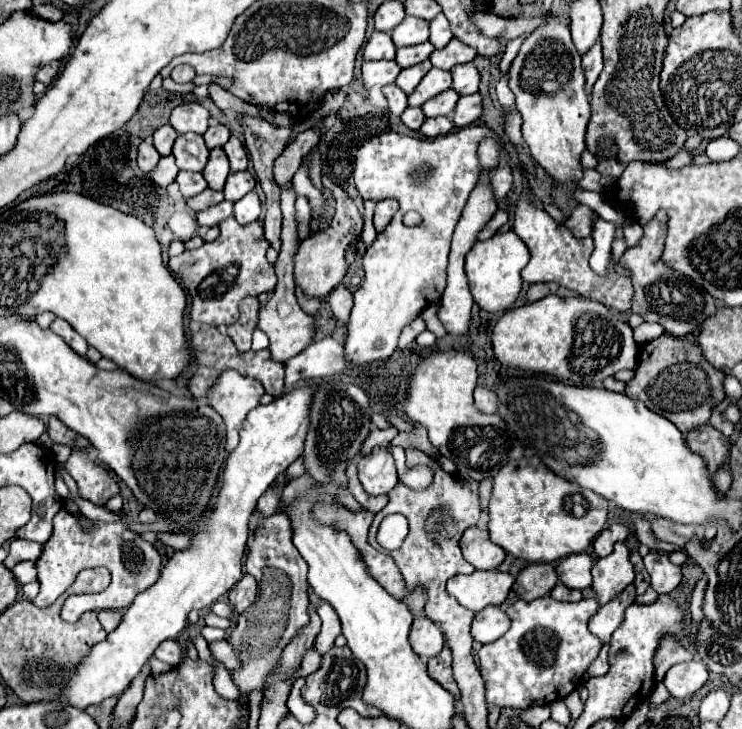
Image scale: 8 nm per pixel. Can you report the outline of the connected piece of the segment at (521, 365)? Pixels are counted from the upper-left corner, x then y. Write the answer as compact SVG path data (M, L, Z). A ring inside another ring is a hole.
M550 295L506 311L494 327L492 347L496 359L506 367L546 373L558 381L570 381L570 385L576 387L600 387L602 381L612 377L616 371L638 367L638 347L632 337L632 327L606 305L584 297L562 299ZM586 313L590 321L590 337L578 341L578 321Z

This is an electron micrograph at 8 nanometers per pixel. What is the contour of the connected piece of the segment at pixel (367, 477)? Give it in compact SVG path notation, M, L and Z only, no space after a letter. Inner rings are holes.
M374 449L370 455L358 461L358 475L369 495L388 494L398 483L394 459L390 459L388 449Z

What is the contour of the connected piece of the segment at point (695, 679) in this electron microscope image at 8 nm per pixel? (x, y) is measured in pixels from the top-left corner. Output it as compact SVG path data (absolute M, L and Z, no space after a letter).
M688 661L670 667L664 677L664 685L672 697L684 699L688 695L694 695L706 683L706 679L708 679L706 665L700 661Z

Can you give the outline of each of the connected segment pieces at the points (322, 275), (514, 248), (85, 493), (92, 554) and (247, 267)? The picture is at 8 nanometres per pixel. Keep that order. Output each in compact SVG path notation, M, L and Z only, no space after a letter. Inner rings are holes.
M340 195L336 199L336 213L334 219L322 227L318 233L304 239L294 255L294 281L304 291L306 297L324 297L328 295L346 275L348 265L344 259L344 253L348 245L358 239L362 231L362 215L356 209L354 201L348 195Z
M514 231L500 233L500 235L496 233L488 241L478 241L466 255L466 275L476 305L490 313L510 309L522 291L520 271L526 267L528 257L530 257L528 247Z
M78 449L72 451L64 467L76 481L82 499L88 499L94 505L104 507L110 497L118 495L118 483L110 477L110 473L104 467L90 461L86 453Z
M62 509L54 517L54 533L44 543L44 551L36 561L36 567L38 567L40 593L32 599L32 603L38 607L52 605L74 583L76 575L86 567L106 567L112 573L112 583L102 593L96 593L92 599L84 603L76 603L76 615L74 615L74 621L70 621L70 623L76 623L76 619L80 619L84 611L130 607L130 603L138 593L146 591L158 581L160 569L162 569L162 557L148 541L128 531L120 523L98 521L94 523L94 531L86 533L78 527L78 517Z
M228 217L220 225L220 235L204 243L200 249L184 251L170 257L168 269L180 279L182 287L190 293L190 319L220 327L238 321L238 303L248 295L260 295L276 287L274 267L266 259L266 249L270 243L264 237L264 229L258 221L240 225L234 217Z

